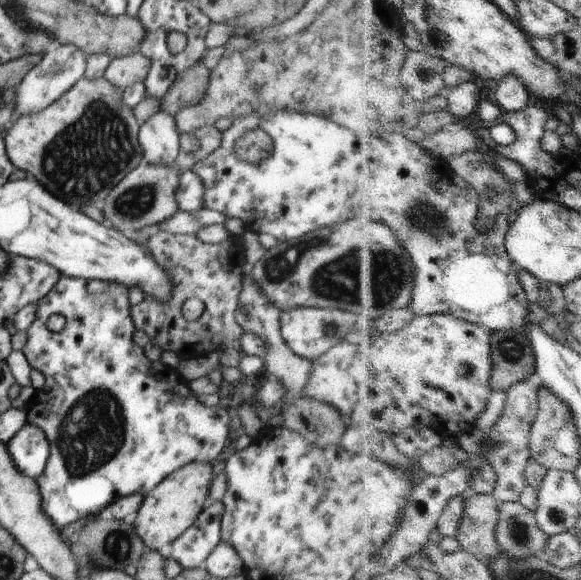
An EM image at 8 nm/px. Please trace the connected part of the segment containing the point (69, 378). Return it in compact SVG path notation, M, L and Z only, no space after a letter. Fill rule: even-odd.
M61 275L58 282L52 287L52 290L46 296L37 300L38 310L32 326L28 328L28 341L23 350L24 356L31 368L39 370L44 378L44 388L35 390L32 398L26 403L28 414L28 423L39 426L46 435L49 442L49 452L44 472L40 474L36 482L39 486L40 496L42 498L42 510L44 514L54 522L54 526L60 529L68 524L78 523L97 517L101 510L116 502L118 498L130 496L130 494L142 494L144 497L168 476L174 470L182 468L188 462L206 462L211 463L224 448L228 440L228 426L230 424L230 414L225 408L219 405L209 407L204 405L197 396L188 388L186 380L176 370L176 368L164 365L160 360L152 361L144 354L144 349L134 343L133 334L135 324L131 316L131 304L128 302L128 288L118 282L106 282L106 280L84 280L76 277L67 277ZM52 314L61 314L66 318L64 328L60 332L48 330L46 321Z

